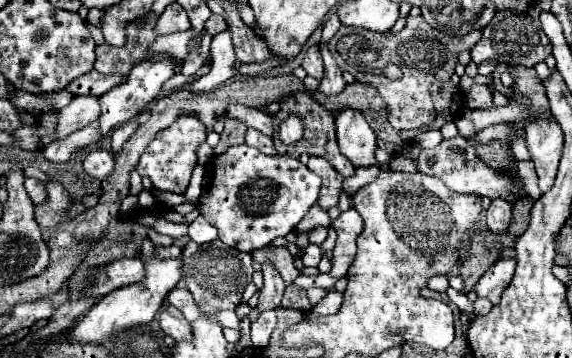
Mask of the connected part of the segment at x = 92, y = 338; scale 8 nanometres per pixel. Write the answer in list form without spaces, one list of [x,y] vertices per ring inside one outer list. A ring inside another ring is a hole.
[[[180,258],[148,260],[148,262],[144,262],[144,272],[146,272],[146,276],[142,282],[118,288],[118,290],[110,292],[108,296],[104,296],[96,306],[92,306],[88,316],[82,322],[78,322],[78,326],[74,328],[72,338],[80,340],[80,342],[102,342],[102,340],[112,338],[132,326],[142,326],[142,324],[152,322],[152,318],[160,310],[168,292],[174,290],[182,278],[182,260]]]

